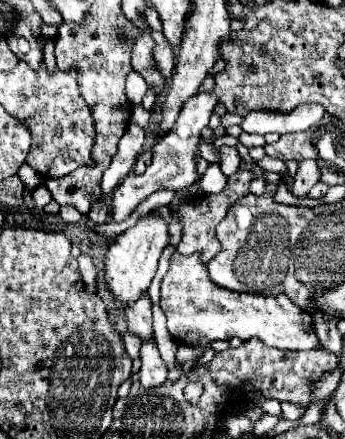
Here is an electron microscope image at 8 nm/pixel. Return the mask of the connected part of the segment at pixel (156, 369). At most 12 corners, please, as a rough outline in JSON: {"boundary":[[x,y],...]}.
{"boundary":[[156,343],[140,347],[140,385],[160,387],[168,377]]}

